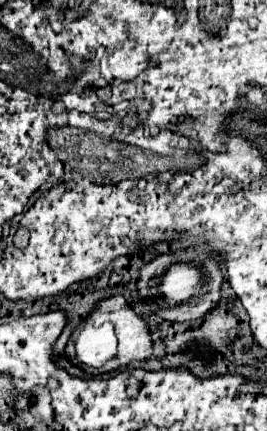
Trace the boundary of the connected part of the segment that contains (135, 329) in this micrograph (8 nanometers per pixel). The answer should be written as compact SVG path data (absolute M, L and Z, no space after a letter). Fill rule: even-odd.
M124 303L110 317L118 337L118 357L110 361L110 371L128 367L132 361L148 361L152 357L148 323Z

